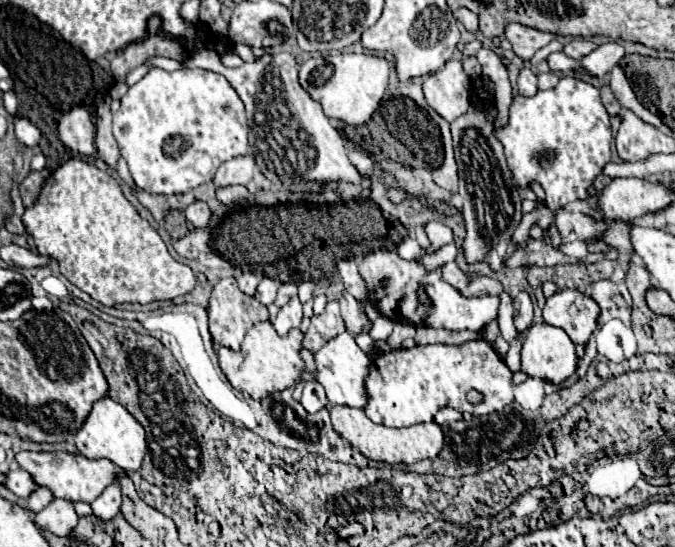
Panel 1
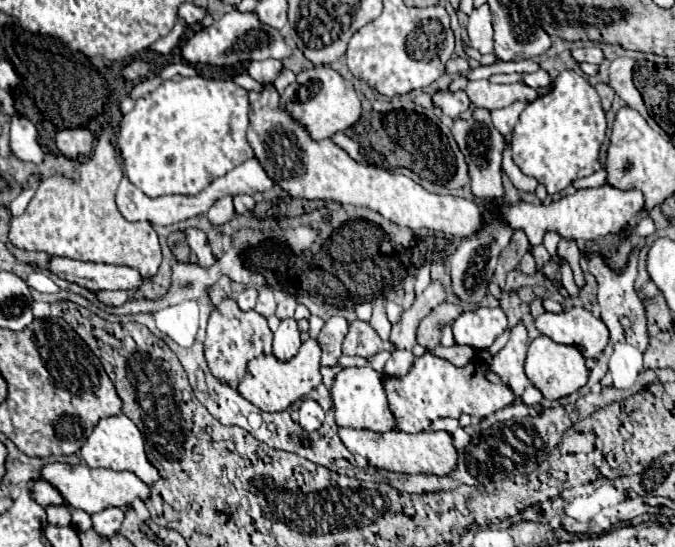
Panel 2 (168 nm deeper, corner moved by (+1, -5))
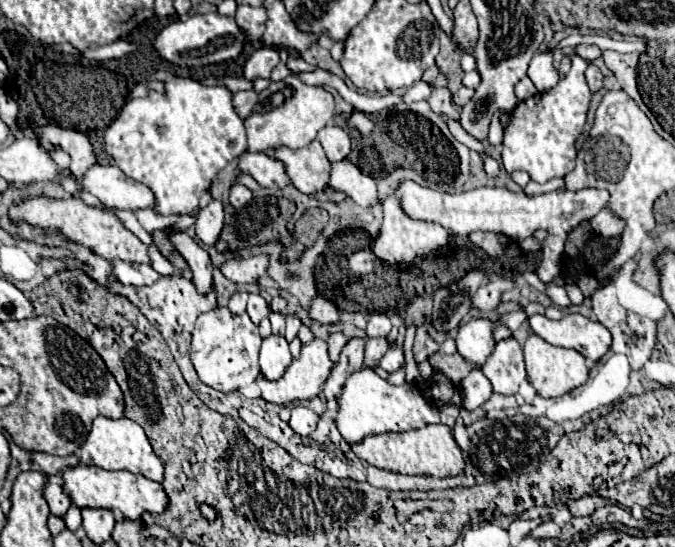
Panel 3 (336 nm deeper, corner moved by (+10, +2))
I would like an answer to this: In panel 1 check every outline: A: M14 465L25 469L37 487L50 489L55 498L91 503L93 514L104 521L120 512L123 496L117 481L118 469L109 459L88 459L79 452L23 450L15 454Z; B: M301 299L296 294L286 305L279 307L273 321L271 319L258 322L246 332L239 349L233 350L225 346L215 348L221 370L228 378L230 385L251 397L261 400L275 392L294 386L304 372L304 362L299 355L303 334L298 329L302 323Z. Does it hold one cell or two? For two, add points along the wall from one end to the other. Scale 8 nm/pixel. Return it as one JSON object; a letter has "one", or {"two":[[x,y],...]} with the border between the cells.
{"A":{"two":[[116,480],[110,483],[91,503]]},"B":{"two":[[272,321],[273,328],[280,335],[285,335],[293,327],[297,328]]}}

